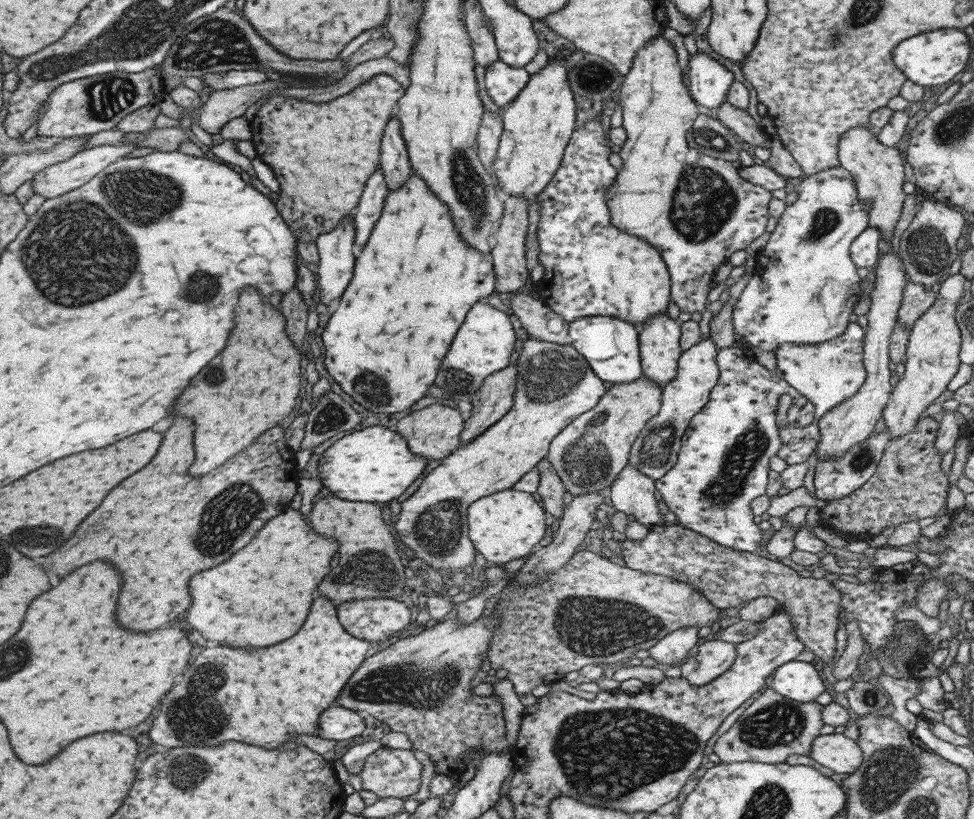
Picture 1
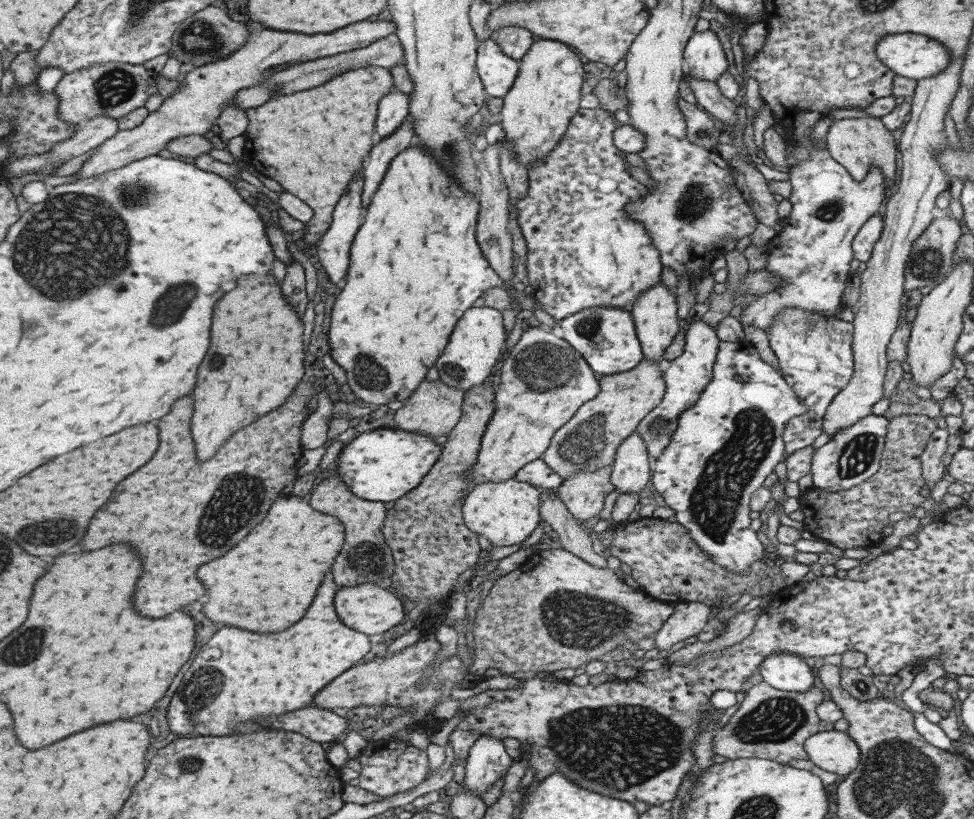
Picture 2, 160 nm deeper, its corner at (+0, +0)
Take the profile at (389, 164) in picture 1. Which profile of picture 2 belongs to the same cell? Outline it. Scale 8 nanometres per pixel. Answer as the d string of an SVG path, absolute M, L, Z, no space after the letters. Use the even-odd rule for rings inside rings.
M394 88L389 94L381 97L376 104L374 130L377 136L385 138L402 123L408 115L408 96Z

